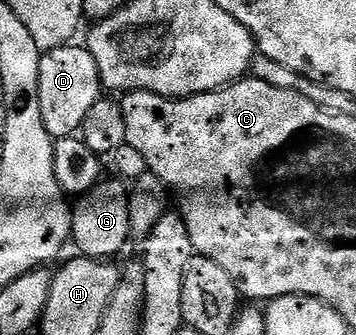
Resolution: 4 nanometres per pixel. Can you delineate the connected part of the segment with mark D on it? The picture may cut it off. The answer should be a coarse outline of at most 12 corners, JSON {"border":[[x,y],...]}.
{"border":[[86,46],[39,58],[41,122],[74,136],[101,97]]}

